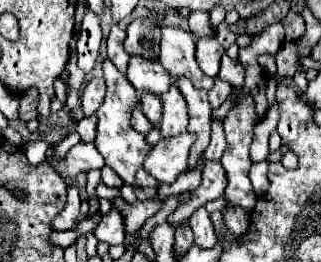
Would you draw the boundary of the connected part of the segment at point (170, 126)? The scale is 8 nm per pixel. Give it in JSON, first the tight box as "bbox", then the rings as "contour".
{"bbox":[161,84,187,136],"contour":[[[175,84],[161,96],[163,102],[163,120],[161,136],[177,136],[187,128],[187,102]]]}

